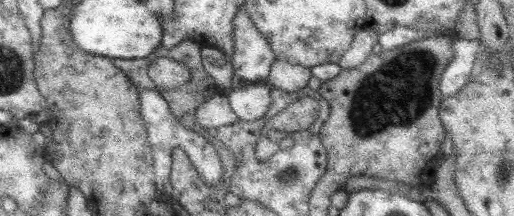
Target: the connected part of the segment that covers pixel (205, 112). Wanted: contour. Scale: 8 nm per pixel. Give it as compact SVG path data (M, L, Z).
M217 93L203 101L193 113L195 124L201 128L217 128L239 120L231 110L226 94Z

